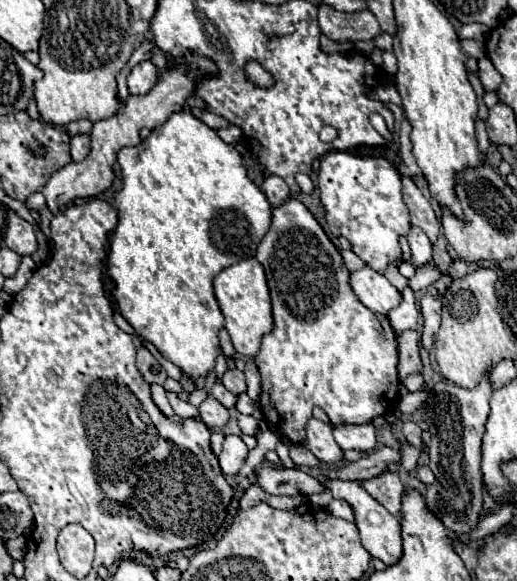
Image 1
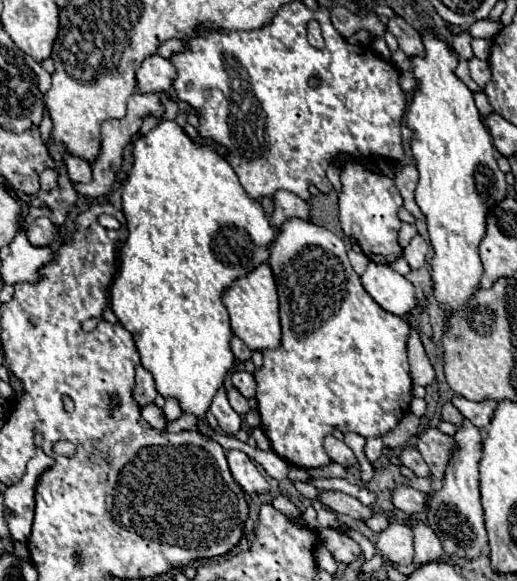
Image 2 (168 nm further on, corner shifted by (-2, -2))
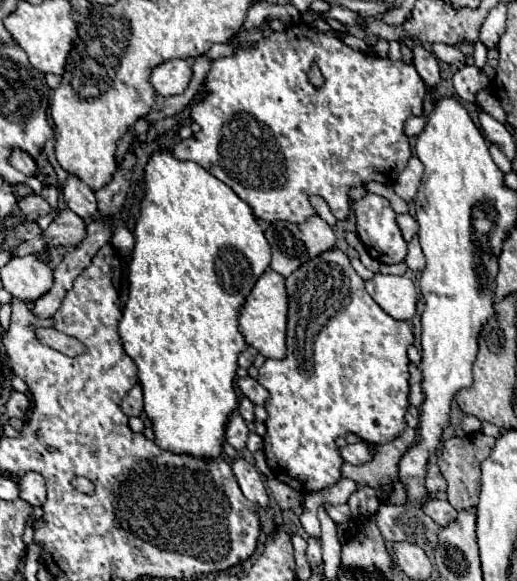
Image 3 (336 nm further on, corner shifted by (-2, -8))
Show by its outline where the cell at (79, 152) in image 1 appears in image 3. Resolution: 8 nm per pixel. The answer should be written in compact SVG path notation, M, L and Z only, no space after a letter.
M69 175L63 183L63 197L67 207L77 213L81 219L91 219L97 213L95 193L77 177Z

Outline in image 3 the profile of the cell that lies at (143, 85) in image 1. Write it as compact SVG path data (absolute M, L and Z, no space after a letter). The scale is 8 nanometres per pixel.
M173 59L167 63L161 63L159 67L153 69L151 73L151 85L155 91L163 97L173 97L179 95L187 89L191 81L191 61L187 59Z

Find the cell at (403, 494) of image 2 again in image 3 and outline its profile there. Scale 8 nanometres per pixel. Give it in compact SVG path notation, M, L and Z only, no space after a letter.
M431 497L431 501L423 503L423 511L441 527L447 527L451 521L455 521L457 511L449 505L449 501L439 501L435 497Z

